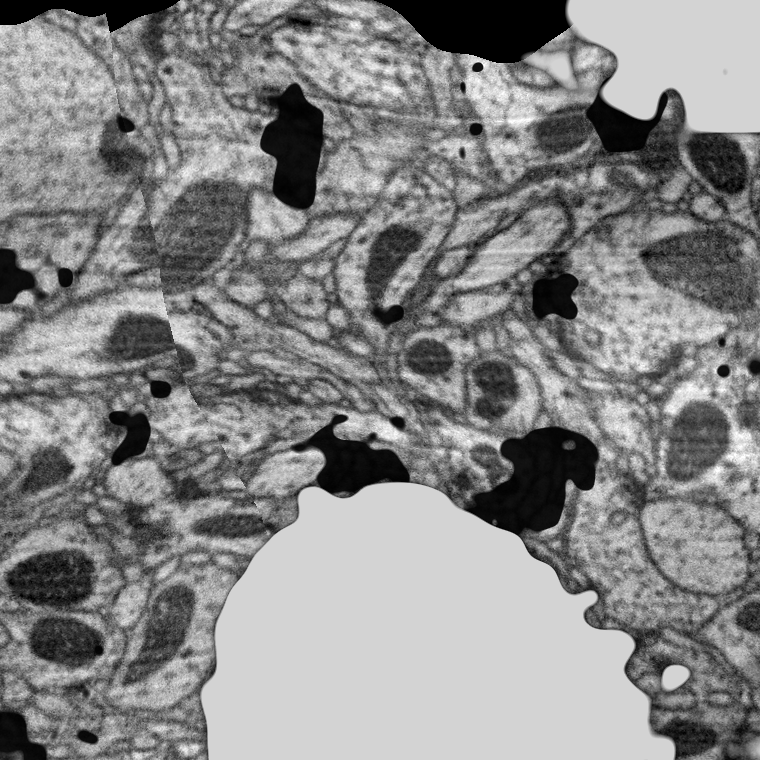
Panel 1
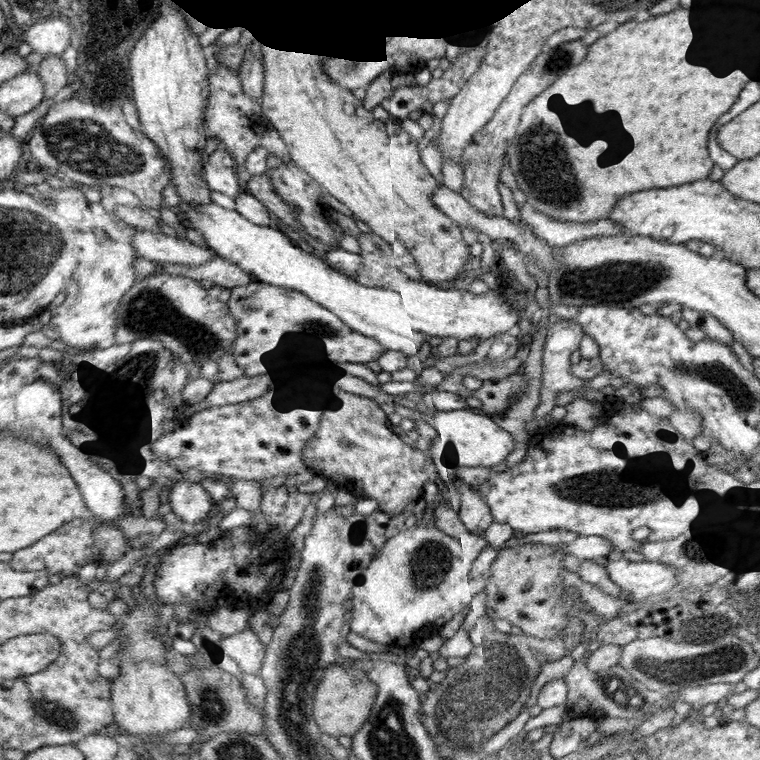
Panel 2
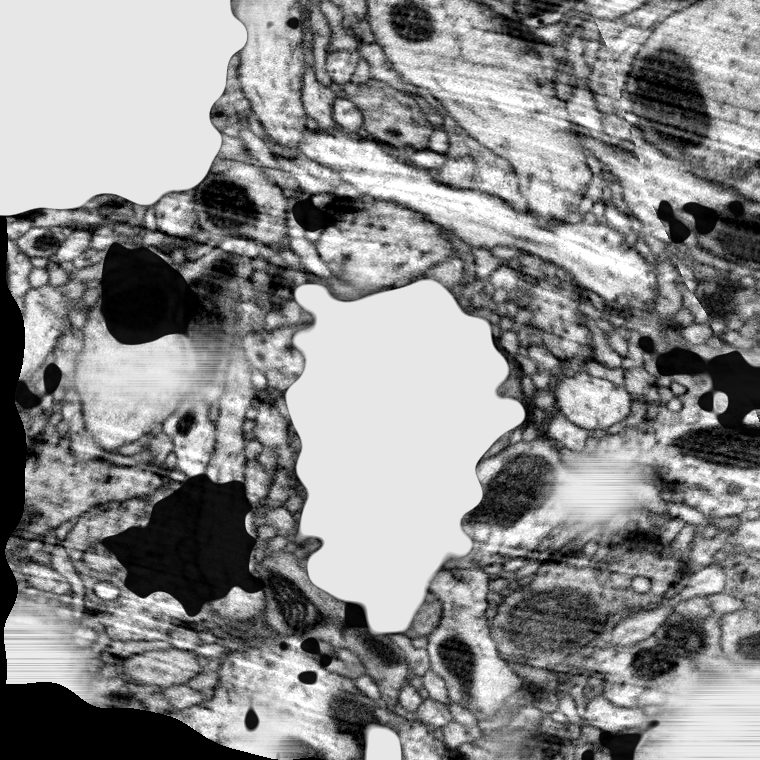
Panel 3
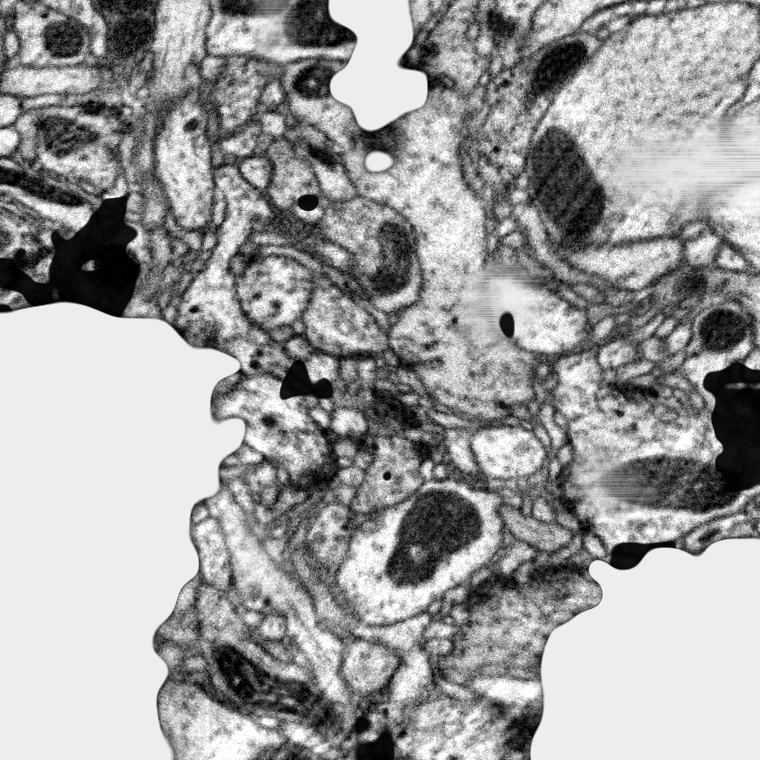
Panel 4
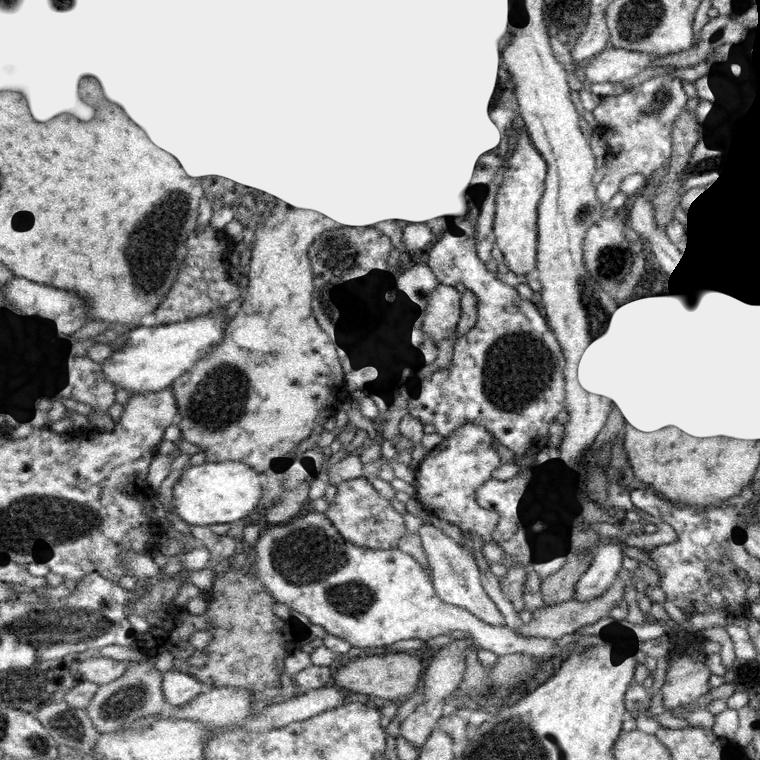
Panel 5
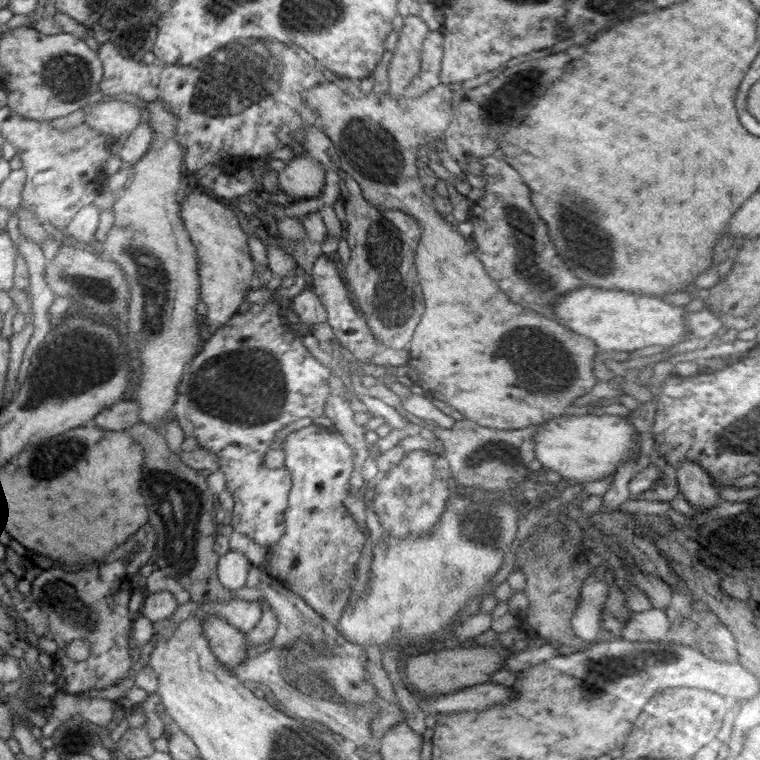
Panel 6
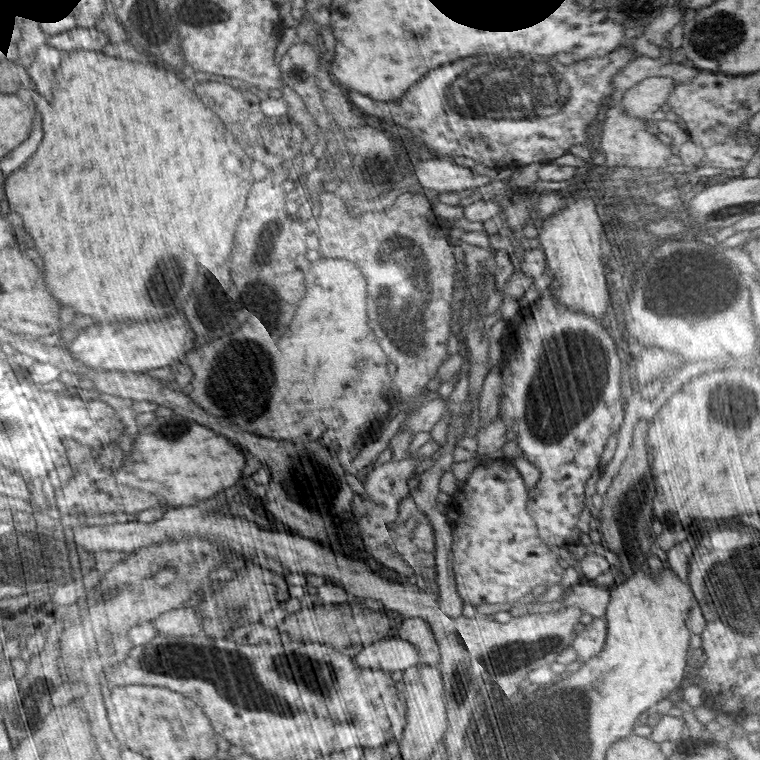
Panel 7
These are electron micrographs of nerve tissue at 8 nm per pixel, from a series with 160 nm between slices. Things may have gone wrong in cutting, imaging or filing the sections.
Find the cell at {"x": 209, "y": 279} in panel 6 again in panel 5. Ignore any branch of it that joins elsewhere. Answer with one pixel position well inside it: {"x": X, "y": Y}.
{"x": 514, "y": 232}

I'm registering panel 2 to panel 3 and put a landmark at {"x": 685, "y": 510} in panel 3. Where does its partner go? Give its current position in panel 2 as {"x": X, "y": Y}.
{"x": 591, "y": 558}

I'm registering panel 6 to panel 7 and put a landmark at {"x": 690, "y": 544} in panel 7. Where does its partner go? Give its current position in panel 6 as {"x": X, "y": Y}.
{"x": 119, "y": 563}

